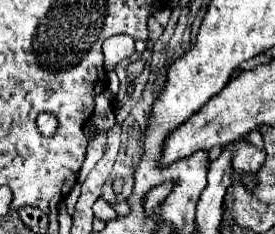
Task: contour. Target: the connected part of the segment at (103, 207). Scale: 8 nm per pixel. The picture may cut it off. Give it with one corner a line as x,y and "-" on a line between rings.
99,198
93,204
93,214
95,214
95,218
115,218
117,216
115,210
111,210
111,206
103,198

